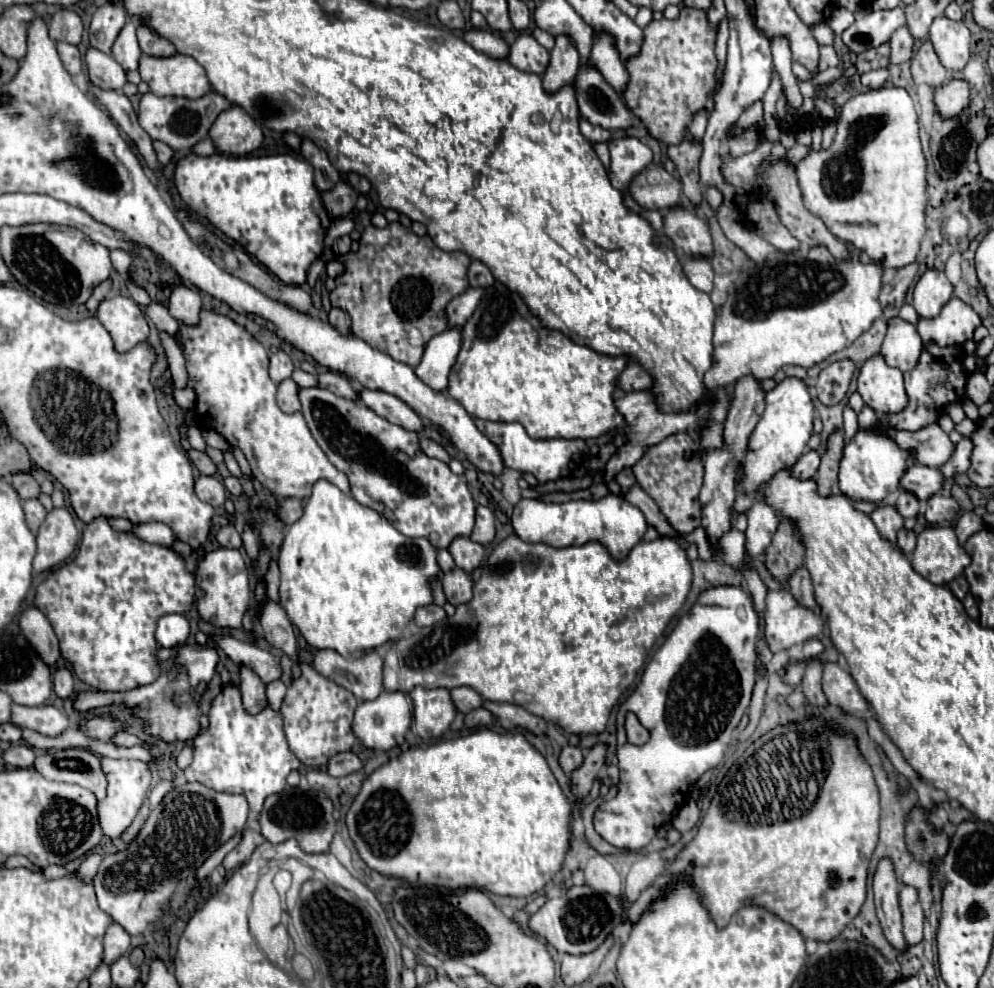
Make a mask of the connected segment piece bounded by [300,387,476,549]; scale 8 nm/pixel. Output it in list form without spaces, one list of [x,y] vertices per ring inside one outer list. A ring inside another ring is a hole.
[[[320,387],[302,389],[300,403],[302,403],[302,415],[316,443],[326,453],[330,463],[342,473],[346,473],[346,477],[350,479],[352,497],[360,505],[376,509],[380,515],[386,515],[386,519],[390,519],[390,523],[406,537],[426,537],[428,541],[432,541],[436,549],[446,549],[454,537],[470,535],[474,527],[476,505],[468,491],[466,481],[454,475],[446,463],[424,455],[420,451],[416,433],[388,423],[386,419],[378,417],[372,409],[368,409],[362,401],[342,399],[332,391]]]

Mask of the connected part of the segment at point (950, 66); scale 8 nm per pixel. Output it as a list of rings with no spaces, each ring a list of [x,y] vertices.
[[[946,15],[934,19],[928,39],[932,41],[940,63],[948,71],[960,71],[970,59],[970,31],[962,21],[952,21]]]

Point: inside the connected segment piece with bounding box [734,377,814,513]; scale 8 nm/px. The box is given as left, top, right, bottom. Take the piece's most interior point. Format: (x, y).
(780, 437)

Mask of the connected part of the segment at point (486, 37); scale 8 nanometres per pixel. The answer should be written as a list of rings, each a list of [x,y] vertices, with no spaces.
[[[472,29],[472,31],[466,31],[464,33],[464,39],[476,49],[476,51],[482,51],[484,55],[490,55],[492,59],[506,59],[508,53],[510,53],[510,45],[494,35],[492,31],[486,31],[486,29]]]

